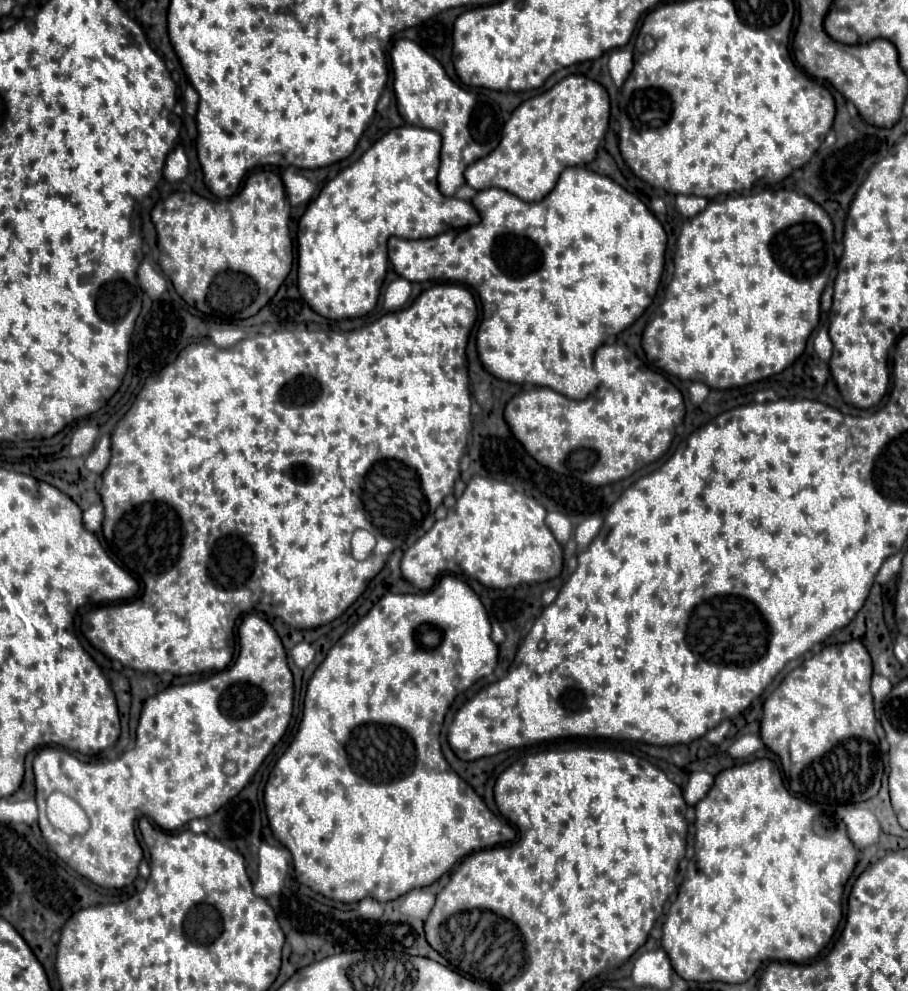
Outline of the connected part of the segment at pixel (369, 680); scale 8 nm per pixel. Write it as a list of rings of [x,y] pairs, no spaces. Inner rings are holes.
[[[443,576],[439,584],[425,594],[385,594],[359,620],[359,624],[353,630],[341,636],[341,644],[337,642],[329,650],[327,658],[323,660],[323,664],[315,670],[313,678],[309,680],[307,694],[305,694],[303,720],[297,730],[297,736],[287,748],[287,752],[277,760],[267,780],[267,786],[265,786],[265,810],[267,810],[273,836],[291,852],[297,882],[337,902],[353,904],[363,898],[375,898],[379,902],[389,902],[389,900],[395,900],[407,894],[413,888],[431,886],[469,852],[475,852],[481,848],[493,848],[493,846],[507,844],[517,839],[516,829],[504,819],[495,816],[485,806],[485,802],[477,796],[477,792],[469,788],[469,784],[467,784],[467,798],[465,798],[465,782],[453,770],[449,774],[449,764],[443,758],[441,746],[439,746],[439,732],[441,732],[441,724],[443,724],[443,718],[449,706],[461,692],[465,692],[479,678],[489,676],[495,670],[497,654],[499,654],[497,644],[491,640],[491,622],[487,618],[487,612],[479,596],[471,590],[471,586],[465,580],[457,576]]]

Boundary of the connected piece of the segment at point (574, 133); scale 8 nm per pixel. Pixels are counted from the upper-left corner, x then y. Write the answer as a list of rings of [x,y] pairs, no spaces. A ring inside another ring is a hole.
[[[567,76],[559,84],[555,84],[551,90],[523,102],[515,112],[511,114],[509,122],[503,128],[503,138],[499,146],[467,166],[465,180],[475,190],[487,190],[487,186],[503,188],[515,196],[519,196],[525,202],[539,202],[539,198],[545,198],[553,188],[567,166],[585,166],[595,160],[597,148],[605,138],[609,126],[609,94],[607,90],[585,76]]]

